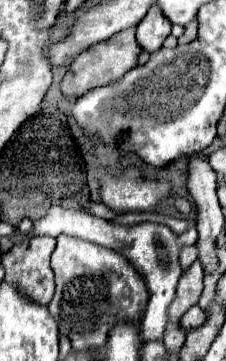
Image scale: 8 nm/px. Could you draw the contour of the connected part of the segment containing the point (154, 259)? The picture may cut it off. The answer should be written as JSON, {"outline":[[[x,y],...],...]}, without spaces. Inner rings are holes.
{"outline":[[[51,206],[47,216],[33,222],[33,228],[27,232],[27,238],[33,238],[33,236],[53,236],[55,238],[59,234],[75,236],[81,240],[89,240],[89,242],[113,248],[131,260],[131,264],[137,268],[137,272],[143,274],[147,288],[149,288],[149,294],[151,294],[143,322],[141,322],[143,336],[147,342],[149,340],[163,340],[163,330],[167,324],[167,308],[169,308],[171,300],[175,298],[175,286],[183,274],[177,254],[179,254],[181,246],[194,245],[197,242],[196,226],[189,226],[189,229],[181,236],[175,236],[175,234],[171,234],[171,230],[167,226],[153,224],[153,222],[141,222],[135,226],[117,226],[117,224],[111,224],[103,218],[95,218],[83,210],[67,210],[61,206]],[[157,234],[159,234],[161,246],[155,248]]]}

